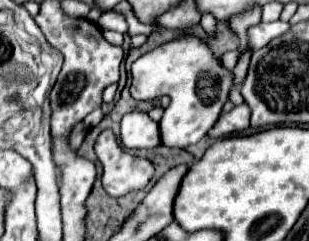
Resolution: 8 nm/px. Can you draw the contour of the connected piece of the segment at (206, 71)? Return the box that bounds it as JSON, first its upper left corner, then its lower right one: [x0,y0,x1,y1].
[132,37,232,149]

